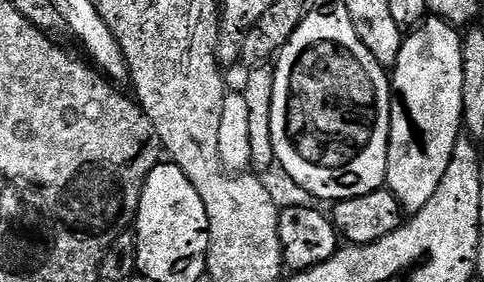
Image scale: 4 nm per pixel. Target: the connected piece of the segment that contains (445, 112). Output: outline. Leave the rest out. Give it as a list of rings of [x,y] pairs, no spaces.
[[[430,16],[402,40],[399,59],[391,70],[391,127],[387,147],[387,175],[385,183],[406,214],[412,215],[427,207],[427,199],[435,195],[435,187],[443,179],[455,151],[455,143],[462,136],[463,122],[463,51],[462,34],[453,26]]]

